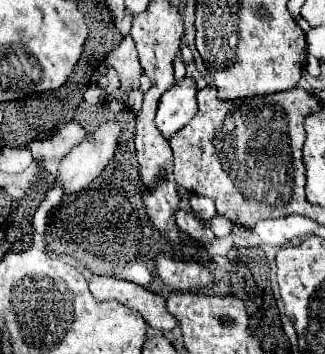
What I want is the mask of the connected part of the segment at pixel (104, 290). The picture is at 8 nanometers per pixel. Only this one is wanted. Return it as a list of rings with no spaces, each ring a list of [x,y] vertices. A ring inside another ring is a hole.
[[[91,277],[91,293],[97,301],[115,299],[143,315],[143,319],[161,331],[171,331],[177,325],[177,319],[167,311],[165,299],[147,291],[141,285],[115,279],[115,277]]]

